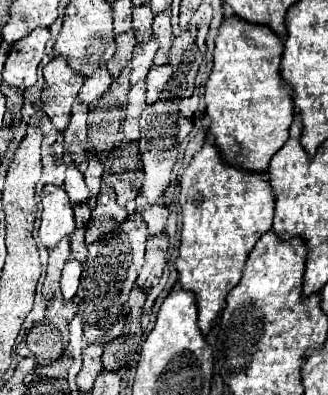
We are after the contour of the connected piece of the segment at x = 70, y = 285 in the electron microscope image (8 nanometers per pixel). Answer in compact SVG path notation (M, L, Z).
M73 258L67 260L65 268L63 268L63 274L61 274L61 294L63 294L63 300L71 300L77 292L77 286L79 286L79 276L81 276L81 264Z

